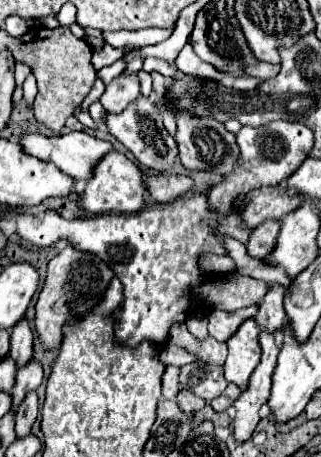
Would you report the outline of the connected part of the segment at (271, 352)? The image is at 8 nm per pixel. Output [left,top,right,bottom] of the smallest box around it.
[232,331,280,441]

